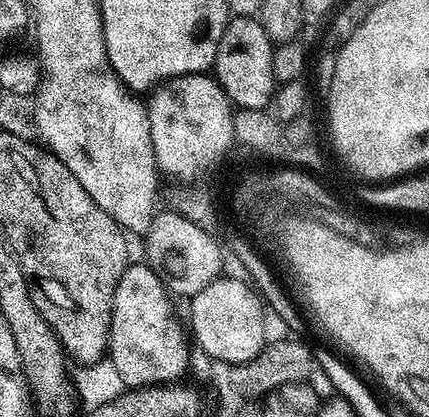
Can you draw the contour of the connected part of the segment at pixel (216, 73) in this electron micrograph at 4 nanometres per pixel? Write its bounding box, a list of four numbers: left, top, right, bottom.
[212,17,276,110]

